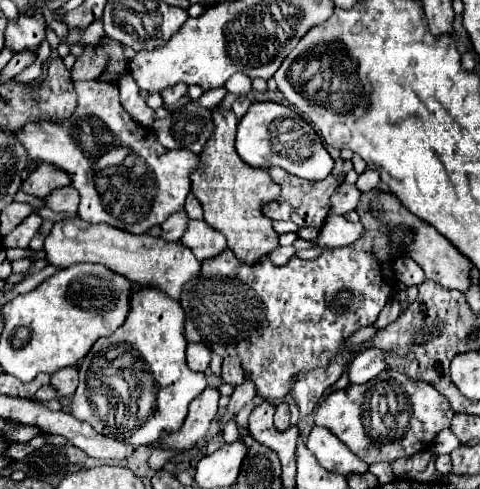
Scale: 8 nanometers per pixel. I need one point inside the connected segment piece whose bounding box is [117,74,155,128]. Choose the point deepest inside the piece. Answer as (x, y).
(130, 100)

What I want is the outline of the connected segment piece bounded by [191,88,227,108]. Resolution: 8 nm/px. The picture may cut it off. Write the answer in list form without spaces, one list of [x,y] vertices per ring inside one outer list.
[[[215,88],[215,90],[209,90],[209,92],[203,92],[203,96],[199,98],[199,100],[191,100],[193,104],[197,104],[197,106],[205,106],[205,108],[215,108],[221,100],[223,100],[223,96],[225,96],[227,92],[225,92],[225,88]]]

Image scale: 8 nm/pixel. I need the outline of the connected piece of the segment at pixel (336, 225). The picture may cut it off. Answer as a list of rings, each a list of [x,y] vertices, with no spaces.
[[[329,216],[315,242],[325,248],[339,248],[357,242],[363,234],[365,228],[361,222],[349,222],[343,216]]]

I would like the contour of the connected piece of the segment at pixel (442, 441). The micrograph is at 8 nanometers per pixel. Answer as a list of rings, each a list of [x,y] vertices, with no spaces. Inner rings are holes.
[[[447,428],[437,434],[429,451],[433,454],[450,454],[460,444],[452,430]]]

